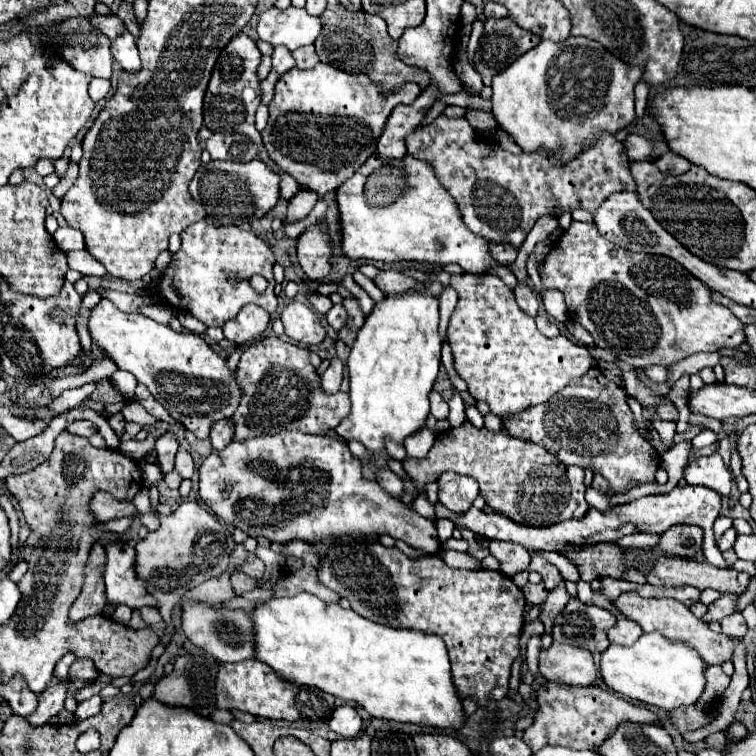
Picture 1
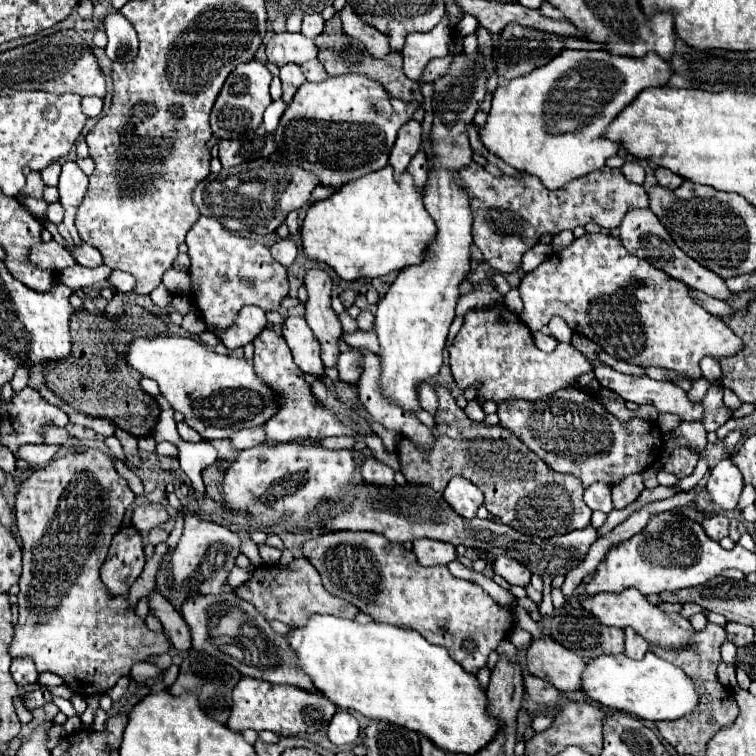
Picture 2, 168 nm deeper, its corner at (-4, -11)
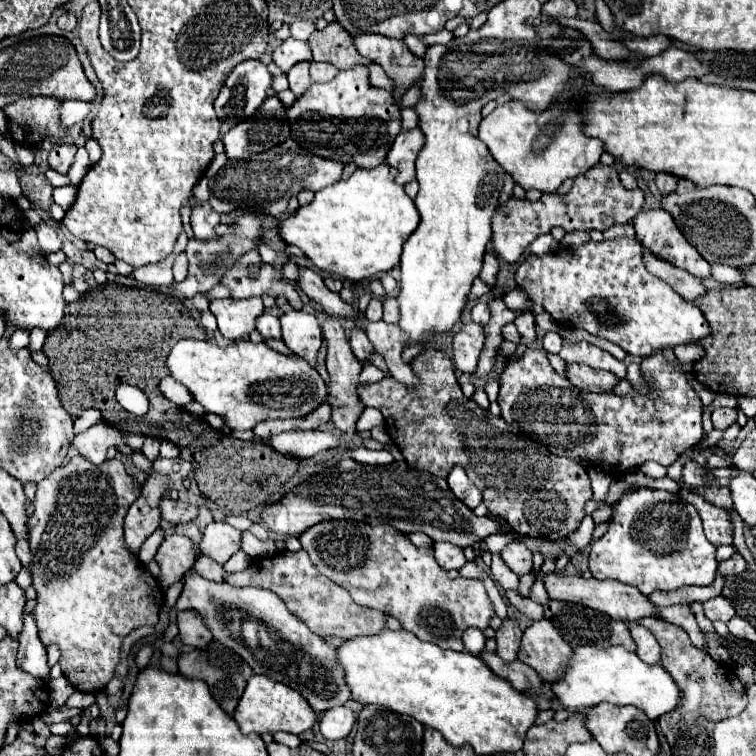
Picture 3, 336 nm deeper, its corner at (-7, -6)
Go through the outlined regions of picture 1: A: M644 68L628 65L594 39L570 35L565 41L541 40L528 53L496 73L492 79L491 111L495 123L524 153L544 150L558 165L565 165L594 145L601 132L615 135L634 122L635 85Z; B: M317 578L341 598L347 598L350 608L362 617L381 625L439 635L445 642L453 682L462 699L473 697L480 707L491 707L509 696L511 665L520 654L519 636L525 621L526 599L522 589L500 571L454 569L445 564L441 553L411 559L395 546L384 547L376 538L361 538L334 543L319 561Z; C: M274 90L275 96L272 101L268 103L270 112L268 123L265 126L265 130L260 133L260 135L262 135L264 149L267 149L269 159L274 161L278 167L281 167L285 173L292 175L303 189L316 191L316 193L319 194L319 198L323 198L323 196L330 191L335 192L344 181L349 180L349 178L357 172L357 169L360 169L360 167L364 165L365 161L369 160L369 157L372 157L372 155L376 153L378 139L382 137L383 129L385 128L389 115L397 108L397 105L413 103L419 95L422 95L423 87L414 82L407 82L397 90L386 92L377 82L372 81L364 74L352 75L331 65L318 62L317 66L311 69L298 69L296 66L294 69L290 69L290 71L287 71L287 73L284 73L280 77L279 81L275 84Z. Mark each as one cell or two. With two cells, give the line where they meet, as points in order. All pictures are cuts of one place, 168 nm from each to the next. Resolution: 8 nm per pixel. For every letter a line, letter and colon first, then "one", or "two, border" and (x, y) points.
A: one
B: one
C: one

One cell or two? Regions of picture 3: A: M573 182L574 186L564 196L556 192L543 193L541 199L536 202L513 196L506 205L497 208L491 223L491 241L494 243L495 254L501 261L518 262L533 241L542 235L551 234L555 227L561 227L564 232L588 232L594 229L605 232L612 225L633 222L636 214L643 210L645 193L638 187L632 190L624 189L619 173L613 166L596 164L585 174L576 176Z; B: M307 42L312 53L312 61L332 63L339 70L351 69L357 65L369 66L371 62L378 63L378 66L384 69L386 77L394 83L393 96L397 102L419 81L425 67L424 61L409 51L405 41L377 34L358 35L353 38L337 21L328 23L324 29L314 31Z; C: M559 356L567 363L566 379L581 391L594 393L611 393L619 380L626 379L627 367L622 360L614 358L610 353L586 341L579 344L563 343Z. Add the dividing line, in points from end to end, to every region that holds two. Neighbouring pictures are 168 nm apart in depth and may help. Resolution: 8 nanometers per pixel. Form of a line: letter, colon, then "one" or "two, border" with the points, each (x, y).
A: one
B: two, border (353, 38), (355, 48), (371, 61)
C: two, border (567, 364), (573, 361), (588, 364), (594, 368), (609, 370), (619, 379)

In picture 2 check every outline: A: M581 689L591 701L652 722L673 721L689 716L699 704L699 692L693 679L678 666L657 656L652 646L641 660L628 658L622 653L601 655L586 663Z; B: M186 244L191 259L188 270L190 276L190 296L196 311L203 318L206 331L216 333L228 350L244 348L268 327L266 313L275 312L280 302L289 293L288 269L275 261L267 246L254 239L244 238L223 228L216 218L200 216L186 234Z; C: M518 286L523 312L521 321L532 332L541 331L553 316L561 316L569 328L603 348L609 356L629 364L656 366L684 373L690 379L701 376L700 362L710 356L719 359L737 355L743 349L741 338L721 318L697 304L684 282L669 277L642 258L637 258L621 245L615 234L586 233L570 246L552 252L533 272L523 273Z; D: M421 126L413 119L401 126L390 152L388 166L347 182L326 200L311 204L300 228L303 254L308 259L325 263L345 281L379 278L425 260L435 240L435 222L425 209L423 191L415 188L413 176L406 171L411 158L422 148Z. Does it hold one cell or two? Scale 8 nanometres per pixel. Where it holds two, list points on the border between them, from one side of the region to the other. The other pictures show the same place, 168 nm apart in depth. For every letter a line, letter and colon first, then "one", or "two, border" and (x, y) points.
A: one
B: two, border (266, 312), (257, 305), (245, 305), (238, 312), (230, 327), (216, 333)
C: one
D: two, border (388, 165), (392, 167), (393, 176), (397, 180), (405, 170)

